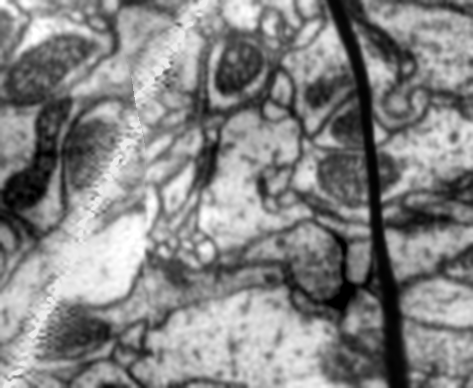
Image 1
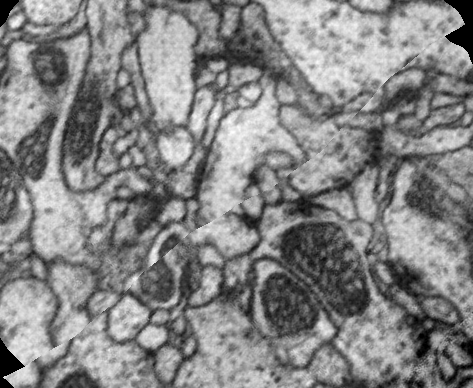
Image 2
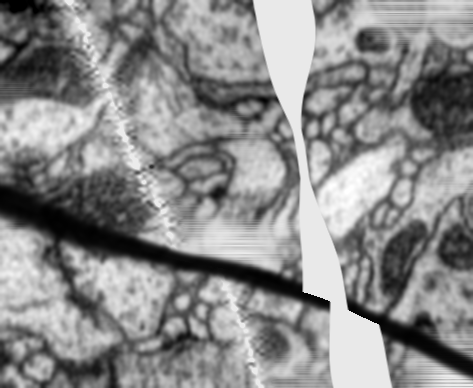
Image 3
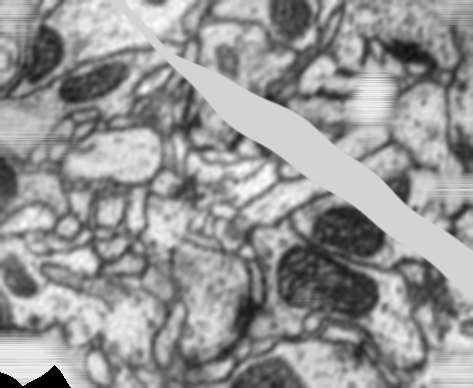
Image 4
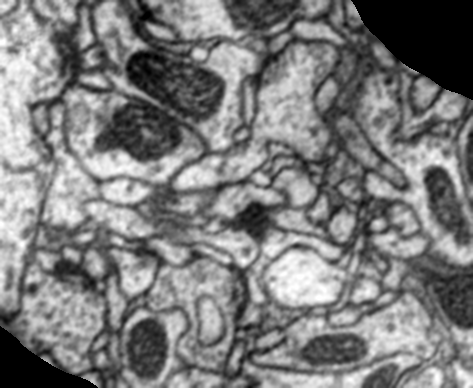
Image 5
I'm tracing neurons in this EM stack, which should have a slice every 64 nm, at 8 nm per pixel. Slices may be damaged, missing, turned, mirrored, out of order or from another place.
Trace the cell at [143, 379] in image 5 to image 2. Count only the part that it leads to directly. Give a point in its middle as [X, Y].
[73, 286]

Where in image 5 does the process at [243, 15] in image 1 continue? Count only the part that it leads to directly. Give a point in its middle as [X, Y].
[136, 273]

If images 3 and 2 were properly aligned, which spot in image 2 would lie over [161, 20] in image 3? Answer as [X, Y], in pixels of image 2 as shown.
[379, 99]

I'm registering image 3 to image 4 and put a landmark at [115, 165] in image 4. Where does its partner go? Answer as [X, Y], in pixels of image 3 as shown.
[341, 192]

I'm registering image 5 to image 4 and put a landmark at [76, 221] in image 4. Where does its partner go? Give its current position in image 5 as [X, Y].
[370, 226]

